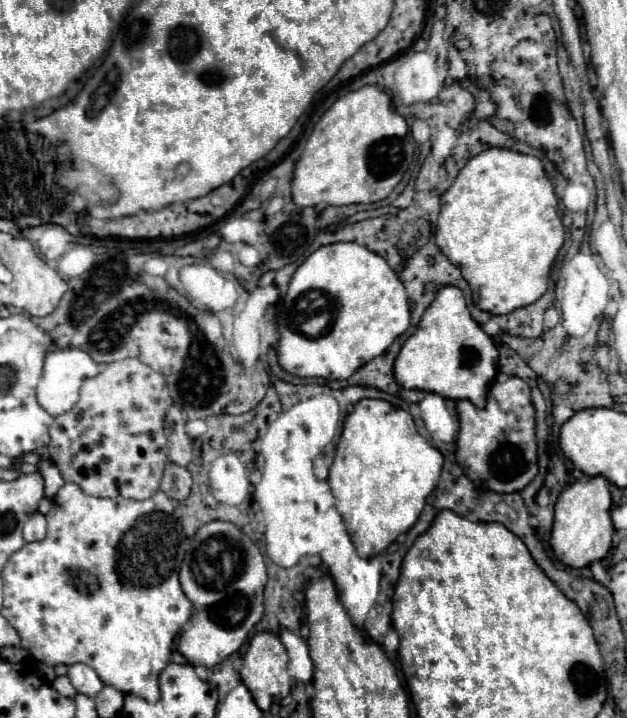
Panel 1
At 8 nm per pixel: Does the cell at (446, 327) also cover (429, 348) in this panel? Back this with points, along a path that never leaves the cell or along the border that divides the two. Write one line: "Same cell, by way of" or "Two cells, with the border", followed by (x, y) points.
Same cell, by way of (434, 350)

